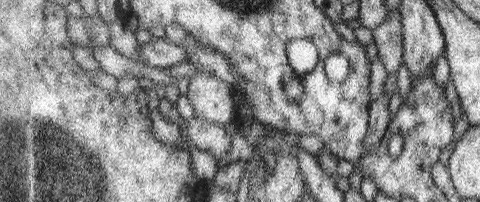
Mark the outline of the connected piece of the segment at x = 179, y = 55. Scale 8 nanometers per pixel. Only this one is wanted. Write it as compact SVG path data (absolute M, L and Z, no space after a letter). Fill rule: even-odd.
M153 37L141 46L147 65L167 69L190 60L190 52L184 45L173 44L165 37Z

